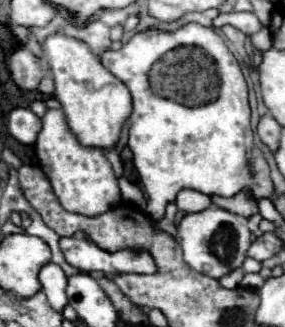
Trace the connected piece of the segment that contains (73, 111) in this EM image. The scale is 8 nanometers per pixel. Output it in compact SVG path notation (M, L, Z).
M57 32L47 36L41 46L43 58L55 80L55 98L61 102L67 122L79 142L85 146L113 148L119 140L125 120L133 110L127 86L101 64L99 56L95 56L85 42L77 38Z

